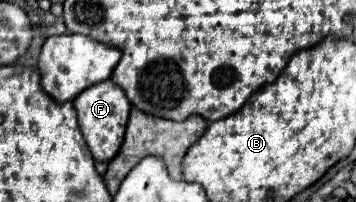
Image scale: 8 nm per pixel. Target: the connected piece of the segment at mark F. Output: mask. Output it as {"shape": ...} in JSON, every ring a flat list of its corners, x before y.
{"shape":[[104,80,100,84,94,84,94,86,86,88,74,100,74,108,78,112,78,124,80,124,80,130,84,134,84,140,88,144,94,160,98,160,98,162,112,160,122,146,126,124,128,124,128,114,132,108,132,104,126,98,126,94,122,92,122,88,118,88,112,80]]}

